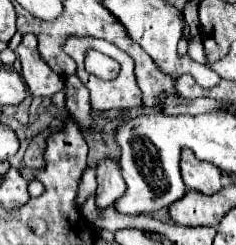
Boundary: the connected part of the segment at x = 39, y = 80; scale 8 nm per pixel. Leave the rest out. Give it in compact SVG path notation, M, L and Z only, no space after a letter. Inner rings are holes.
M31 33L23 35L17 55L21 59L21 75L31 95L49 97L51 93L57 93L61 89L63 77L53 73L53 69L49 69L49 65L41 61L41 55L37 53L37 39Z

